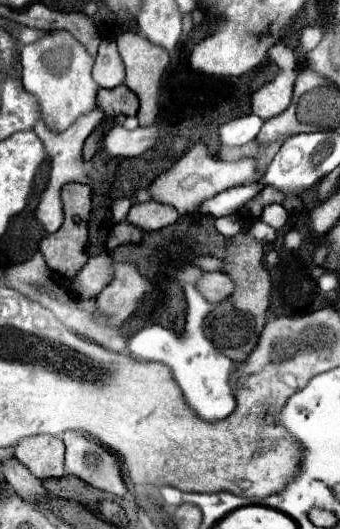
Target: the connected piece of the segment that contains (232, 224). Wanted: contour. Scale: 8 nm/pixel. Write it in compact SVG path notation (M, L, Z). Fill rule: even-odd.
M234 214L223 216L216 219L216 230L226 238L230 238L242 230L242 222Z

